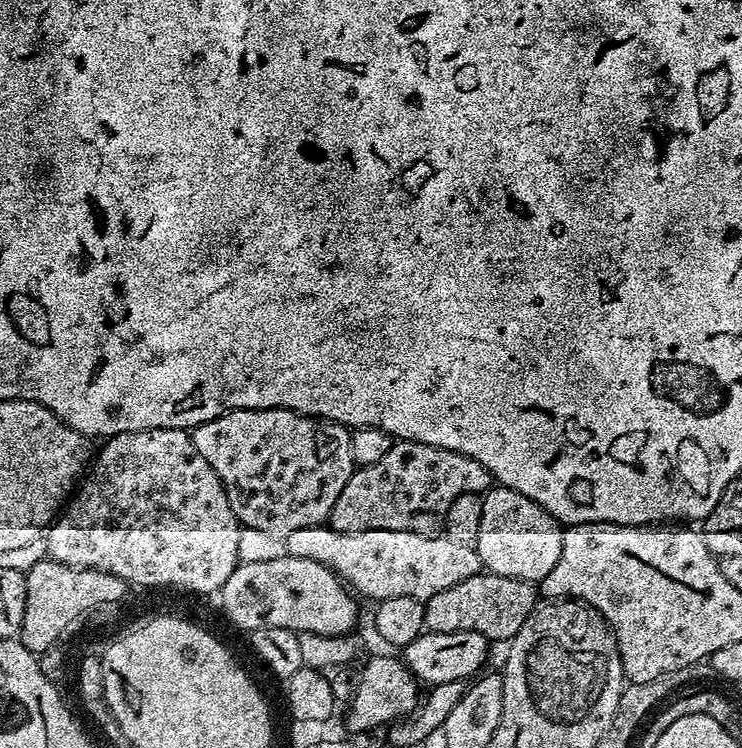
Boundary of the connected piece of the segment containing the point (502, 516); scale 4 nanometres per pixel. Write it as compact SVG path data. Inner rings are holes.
M492 486L488 493L483 493L474 547L485 573L529 582L544 581L558 560L562 536L560 521L518 490Z

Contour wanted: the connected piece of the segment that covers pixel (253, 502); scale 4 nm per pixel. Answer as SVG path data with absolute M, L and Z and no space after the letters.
M289 408L225 410L218 418L191 429L190 435L198 454L202 454L214 474L218 474L237 521L245 528L266 530L266 534L281 538L294 530L323 525L342 486L346 486L354 471L349 429L331 420L291 412Z

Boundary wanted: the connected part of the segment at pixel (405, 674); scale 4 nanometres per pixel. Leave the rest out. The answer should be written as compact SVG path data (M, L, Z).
M372 656L364 664L360 677L354 680L354 691L347 705L346 715L347 731L372 732L375 728L383 729L393 720L401 720L410 715L418 703L416 696L418 682L411 672L399 659L392 656Z

